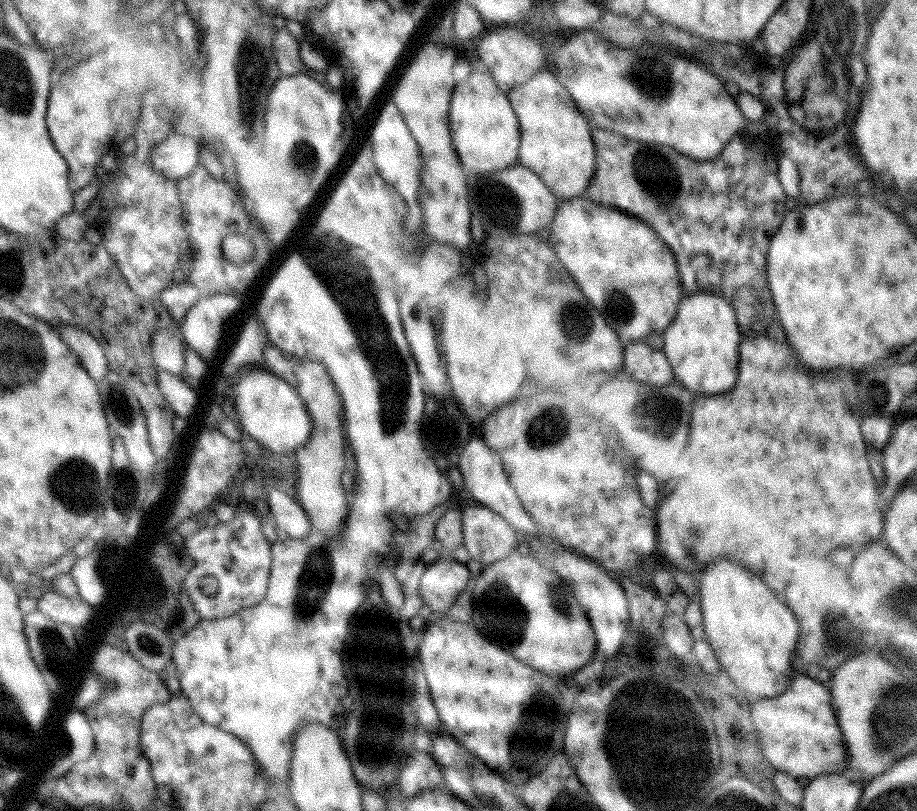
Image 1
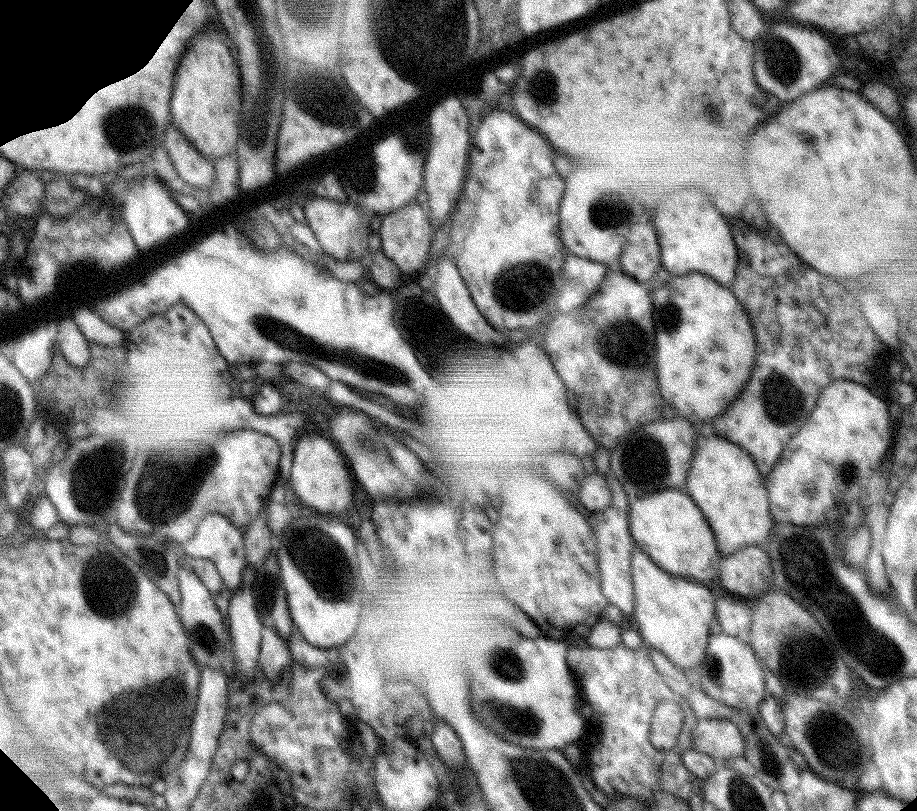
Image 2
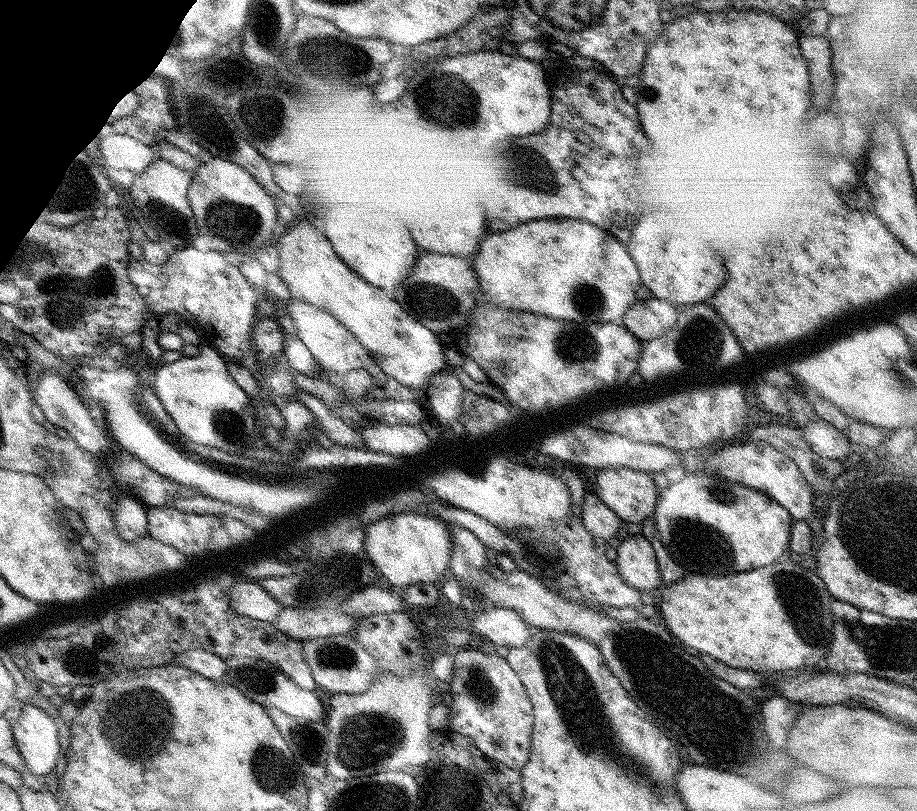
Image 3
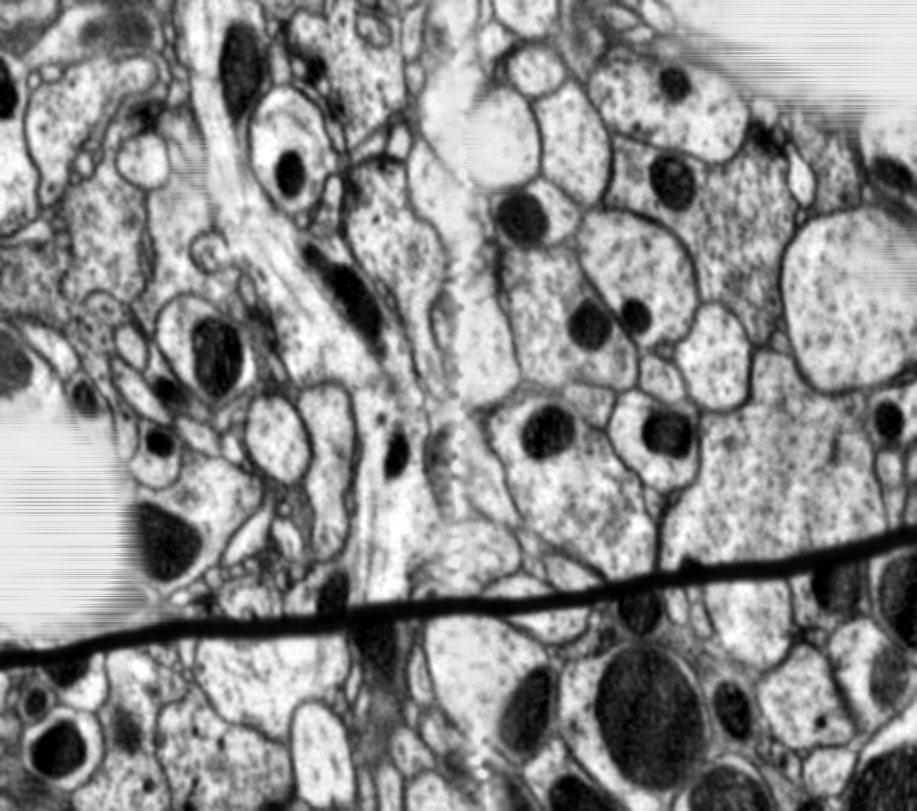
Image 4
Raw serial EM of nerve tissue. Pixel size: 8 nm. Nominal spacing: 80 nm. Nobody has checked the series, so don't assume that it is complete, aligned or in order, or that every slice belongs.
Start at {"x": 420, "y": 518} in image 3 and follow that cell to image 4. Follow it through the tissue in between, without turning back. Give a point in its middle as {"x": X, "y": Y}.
{"x": 276, "y": 440}

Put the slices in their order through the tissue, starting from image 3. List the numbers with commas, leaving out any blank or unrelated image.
3, 1, 4, 2

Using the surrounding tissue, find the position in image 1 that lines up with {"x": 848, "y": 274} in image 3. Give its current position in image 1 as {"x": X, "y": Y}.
{"x": 818, "y": 475}

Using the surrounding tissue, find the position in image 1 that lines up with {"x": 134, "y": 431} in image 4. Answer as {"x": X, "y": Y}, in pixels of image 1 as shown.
{"x": 164, "y": 426}

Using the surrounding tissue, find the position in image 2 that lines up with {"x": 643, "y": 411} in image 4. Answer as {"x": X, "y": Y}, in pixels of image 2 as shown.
{"x": 610, "y": 240}

